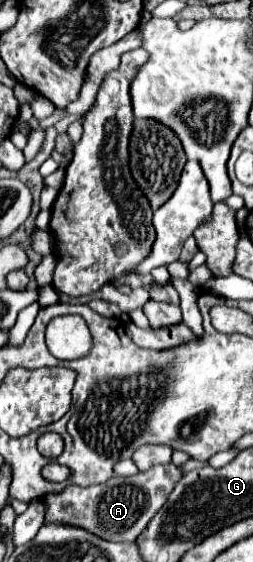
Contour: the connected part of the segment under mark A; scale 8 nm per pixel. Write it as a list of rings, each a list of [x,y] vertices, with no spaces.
[[[155,465],[149,471],[133,477],[113,475],[107,483],[95,487],[69,487],[59,493],[47,493],[45,503],[45,525],[61,523],[81,527],[105,541],[135,541],[137,535],[147,527],[147,521],[159,511],[179,481],[181,469],[171,465]]]

